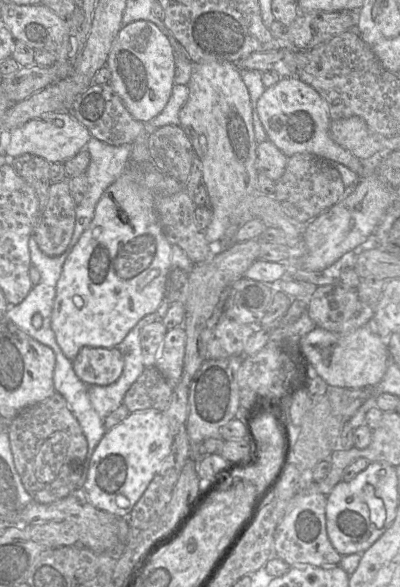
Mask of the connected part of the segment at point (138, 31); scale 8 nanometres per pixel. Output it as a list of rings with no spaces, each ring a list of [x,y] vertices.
[[[137,20],[123,26],[108,55],[109,84],[122,99],[130,114],[148,124],[167,104],[174,85],[173,48],[165,34],[151,21]]]

